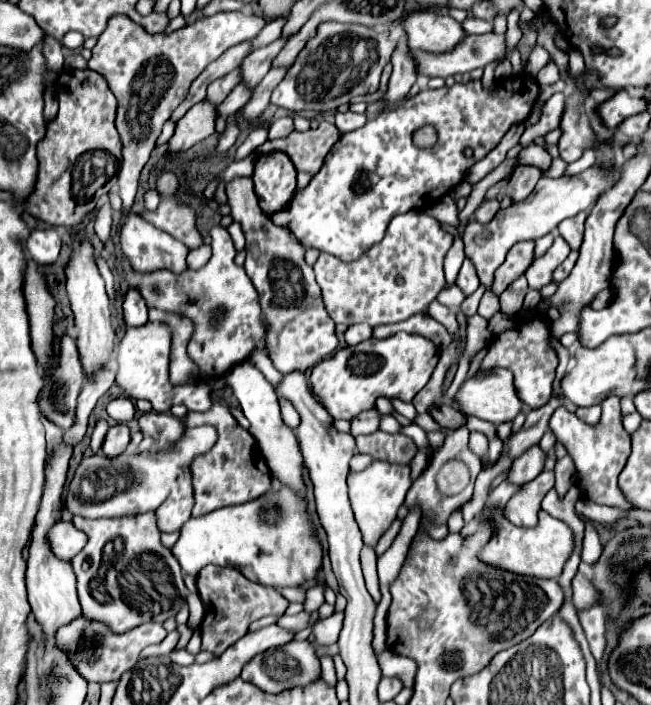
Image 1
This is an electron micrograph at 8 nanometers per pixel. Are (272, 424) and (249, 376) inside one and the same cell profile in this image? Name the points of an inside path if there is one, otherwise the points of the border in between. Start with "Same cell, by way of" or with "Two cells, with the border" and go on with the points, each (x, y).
Same cell, by way of (256, 400)

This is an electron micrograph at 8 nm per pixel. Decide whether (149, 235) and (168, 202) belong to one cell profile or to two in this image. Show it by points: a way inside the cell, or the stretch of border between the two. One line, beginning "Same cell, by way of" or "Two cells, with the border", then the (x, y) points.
Two cells, with the border (141, 216), (159, 230), (166, 231), (166, 233), (175, 237), (178, 241), (184, 243), (189, 250)

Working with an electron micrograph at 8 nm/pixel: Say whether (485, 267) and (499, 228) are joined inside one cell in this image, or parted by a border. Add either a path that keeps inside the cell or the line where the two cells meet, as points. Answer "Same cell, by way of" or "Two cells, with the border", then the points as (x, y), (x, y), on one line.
Same cell, by way of (496, 250)

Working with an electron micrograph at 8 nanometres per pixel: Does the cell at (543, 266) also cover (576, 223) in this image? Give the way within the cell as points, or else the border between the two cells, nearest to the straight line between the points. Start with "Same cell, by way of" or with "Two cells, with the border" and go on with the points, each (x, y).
Two cells, with the border (556, 233), (559, 233), (568, 242), (568, 245), (570, 245), (571, 250)

